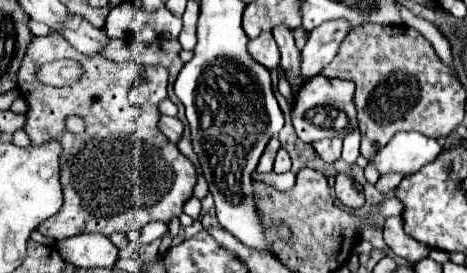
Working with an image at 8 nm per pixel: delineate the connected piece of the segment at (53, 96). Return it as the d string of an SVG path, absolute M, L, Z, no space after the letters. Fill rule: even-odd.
M61 34L57 36L35 36L27 48L21 70L17 74L21 96L29 106L25 132L29 134L33 144L41 144L49 138L59 140L63 144L61 154L61 184L63 184L63 206L61 212L51 216L39 226L39 232L51 240L63 240L75 234L85 232L101 232L109 236L111 232L141 230L147 222L161 220L169 222L173 216L183 212L183 204L193 196L193 186L197 184L197 172L189 158L185 158L179 148L167 140L167 136L159 130L159 102L167 98L167 78L169 70L163 66L143 66L133 60L129 62L113 62L103 56L85 56L77 52ZM71 58L83 66L83 76L73 86L47 86L37 80L37 70L45 62ZM69 114L79 114L85 120L83 134L71 134L65 130L65 118Z

